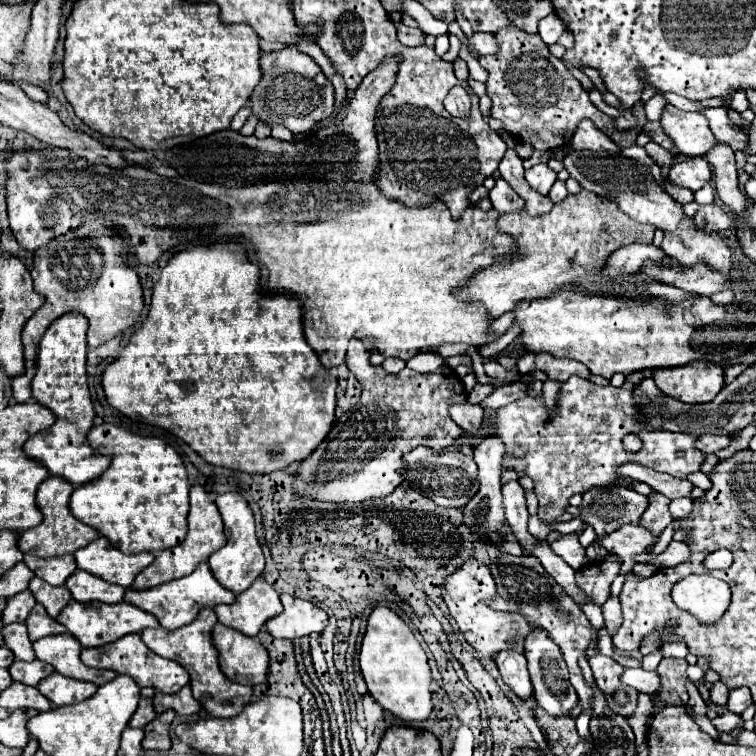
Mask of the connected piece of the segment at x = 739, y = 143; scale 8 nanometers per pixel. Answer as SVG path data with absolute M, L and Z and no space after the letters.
M700 108L698 110L700 114L704 114L710 122L710 130L714 132L716 140L732 146L734 150L744 150L746 142L748 142L748 132L734 126L730 120L728 120L728 114L724 108Z

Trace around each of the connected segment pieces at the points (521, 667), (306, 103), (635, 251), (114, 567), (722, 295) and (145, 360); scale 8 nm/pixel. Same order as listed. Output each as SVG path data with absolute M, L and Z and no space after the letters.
M500 652L500 656L496 656L494 660L502 674L502 680L512 688L512 692L522 700L530 700L532 684L526 670L526 656L520 652Z
M288 46L260 58L262 80L252 92L252 112L268 124L284 124L290 132L302 134L312 130L320 120L334 110L334 86L324 76L320 66L304 52Z
M628 244L618 248L606 264L606 276L616 276L616 274L624 274L624 272L634 272L638 268L642 268L644 262L652 260L658 262L664 256L664 252L660 248L656 248L654 244Z
M100 536L88 546L76 550L74 558L80 570L100 576L106 582L130 588L136 574L154 560L154 554L122 554L120 550L112 548L106 538Z
M724 288L724 290L720 290L720 292L714 292L714 294L710 296L710 300L712 300L714 304L718 304L718 306L730 306L730 304L736 302L736 292L734 292L732 288Z
M216 242L211 245L193 245L190 248L178 252L162 270L158 284L152 292L152 304L150 312L144 320L144 324L132 334L128 346L122 350L122 354L104 370L102 374L102 388L106 394L106 400L112 408L120 410L130 420L140 420L144 424L160 426L174 436L182 438L194 452L198 452L208 464L224 466L230 470L240 472L252 472L252 474L270 474L274 470L284 470L286 466L294 462L302 462L312 454L328 436L332 424L334 424L334 408L336 408L336 378L328 374L328 370L320 364L318 354L308 346L302 334L302 308L296 298L288 296L260 296L260 284L258 284L260 272L258 266L248 262L244 246L236 242Z

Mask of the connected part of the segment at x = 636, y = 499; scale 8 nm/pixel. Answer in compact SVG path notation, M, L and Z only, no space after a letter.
M596 488L582 498L580 518L592 524L596 534L610 534L624 524L638 524L648 508L648 496L630 488Z

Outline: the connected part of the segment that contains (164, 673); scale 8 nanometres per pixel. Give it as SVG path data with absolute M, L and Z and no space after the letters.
M126 634L116 642L98 646L98 648L82 648L82 662L86 666L92 668L106 668L106 670L116 670L118 674L126 674L132 676L136 680L138 686L150 686L158 692L164 694L176 694L180 688L184 688L190 682L188 672L174 660L168 658L160 658L158 654L154 654L138 634Z

